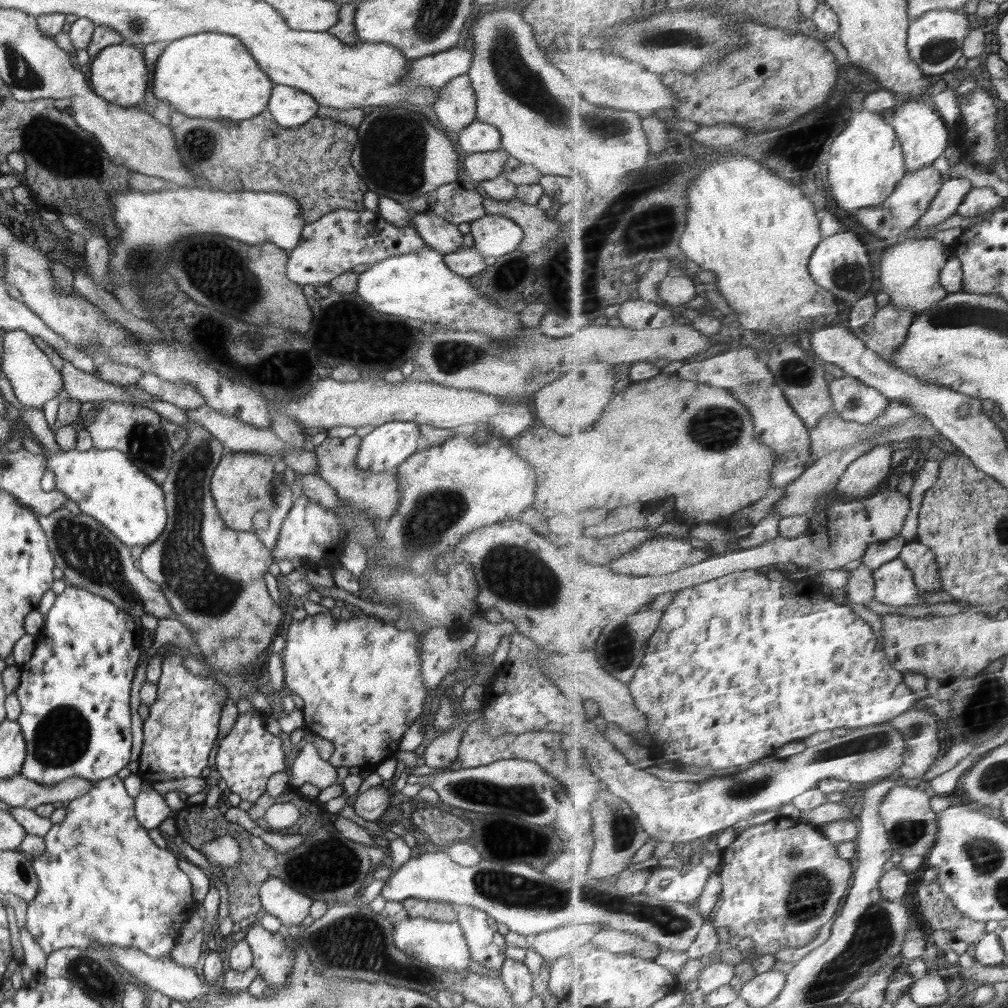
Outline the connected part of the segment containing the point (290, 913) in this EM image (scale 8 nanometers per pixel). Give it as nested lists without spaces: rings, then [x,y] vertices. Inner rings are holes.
[[[272,877],[261,884],[259,900],[262,912],[276,916],[284,926],[301,925],[313,902],[308,896],[292,890],[282,880]]]

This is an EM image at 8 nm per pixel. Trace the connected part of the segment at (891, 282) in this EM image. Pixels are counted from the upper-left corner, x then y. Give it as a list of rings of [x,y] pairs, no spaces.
[[[918,238],[890,246],[883,255],[880,270],[882,289],[890,294],[892,303],[905,311],[914,311],[915,320],[950,295],[943,285],[943,271],[951,259],[946,255],[946,245],[936,238]]]

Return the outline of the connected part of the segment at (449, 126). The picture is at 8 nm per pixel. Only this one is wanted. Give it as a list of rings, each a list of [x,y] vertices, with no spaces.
[[[455,76],[439,90],[431,112],[448,132],[459,135],[476,119],[476,101],[469,76]]]

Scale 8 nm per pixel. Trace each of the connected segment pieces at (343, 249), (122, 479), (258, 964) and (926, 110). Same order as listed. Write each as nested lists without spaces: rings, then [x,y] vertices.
[[[347,208],[322,215],[318,220],[305,224],[300,242],[289,252],[286,275],[302,286],[324,285],[360,264],[372,266],[391,256],[418,252],[427,244],[413,228],[412,220],[413,217],[408,226],[394,226],[376,213]]]
[[[43,446],[47,469],[54,473],[55,489],[73,500],[82,513],[94,517],[127,547],[148,546],[162,534],[167,523],[162,487],[146,476],[119,450],[84,452],[50,451]]]
[[[259,922],[250,925],[245,936],[253,954],[253,967],[270,987],[282,990],[291,984],[295,965],[293,955],[285,945],[283,932],[268,932]]]
[[[929,98],[908,100],[903,103],[897,108],[895,117],[890,124],[894,126],[900,141],[903,142],[909,173],[920,171],[922,168],[934,164],[948,150],[950,130],[948,130],[944,118],[938,113],[935,103]]]

